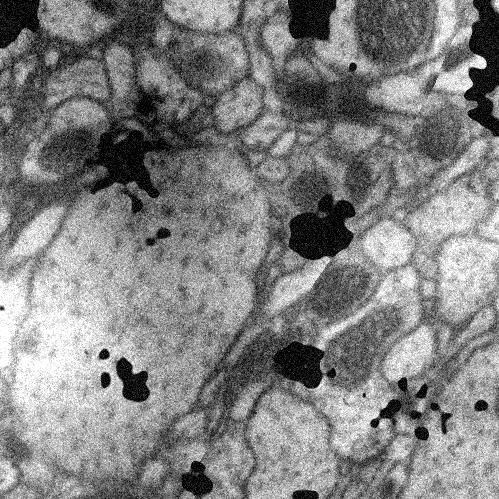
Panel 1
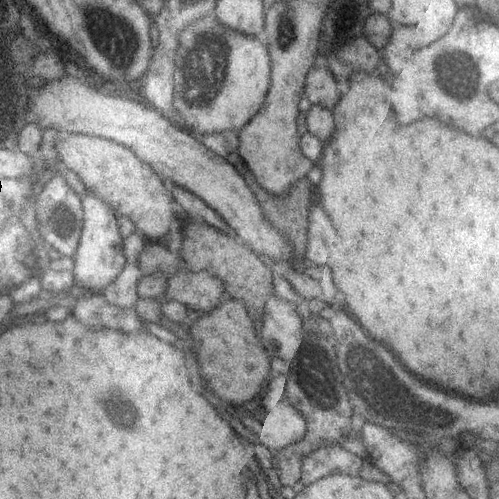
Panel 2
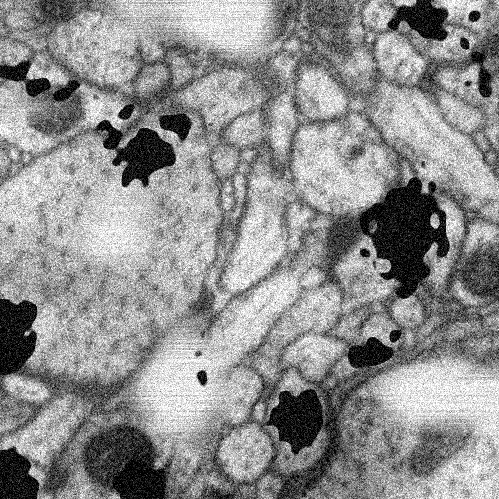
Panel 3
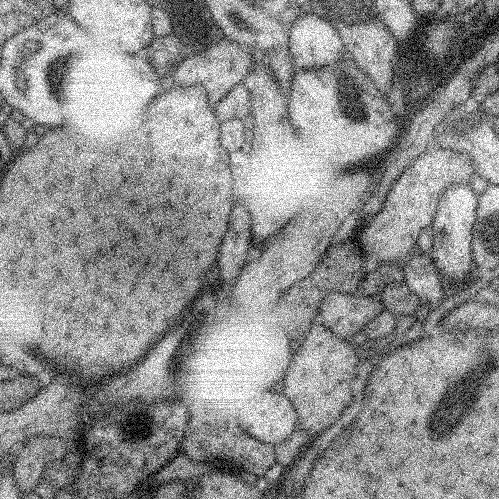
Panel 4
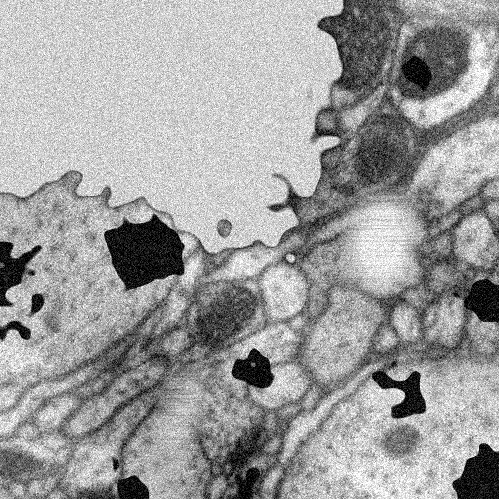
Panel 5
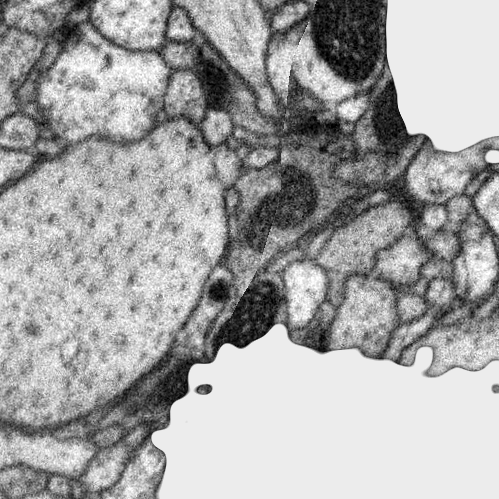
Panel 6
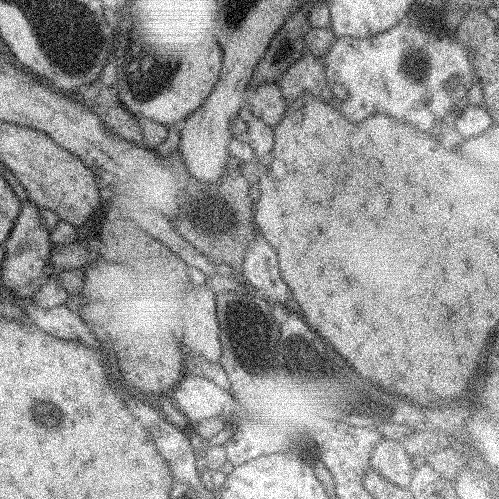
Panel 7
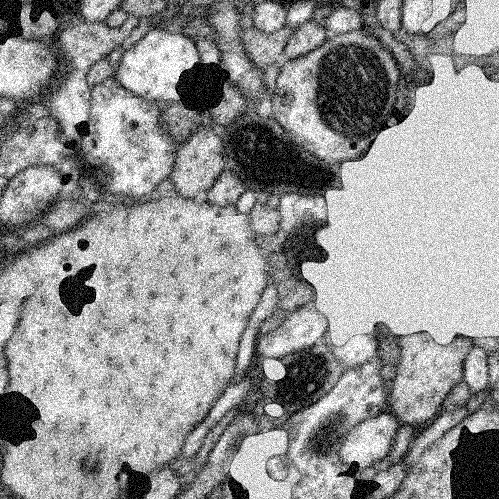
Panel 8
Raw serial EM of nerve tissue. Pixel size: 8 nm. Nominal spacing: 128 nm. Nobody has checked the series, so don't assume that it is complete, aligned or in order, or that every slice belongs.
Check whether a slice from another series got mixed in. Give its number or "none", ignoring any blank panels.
none

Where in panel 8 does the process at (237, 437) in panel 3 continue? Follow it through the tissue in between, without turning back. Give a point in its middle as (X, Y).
(369, 444)

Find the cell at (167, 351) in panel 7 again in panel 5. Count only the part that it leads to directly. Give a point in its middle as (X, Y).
(342, 342)

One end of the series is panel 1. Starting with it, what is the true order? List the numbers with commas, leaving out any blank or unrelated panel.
1, 8, 5, 6, 7, 2, 4, 3

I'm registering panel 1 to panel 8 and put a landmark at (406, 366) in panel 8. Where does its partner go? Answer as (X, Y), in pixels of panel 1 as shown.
(434, 280)

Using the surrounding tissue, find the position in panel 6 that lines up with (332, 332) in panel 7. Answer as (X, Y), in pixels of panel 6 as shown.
(149, 344)

